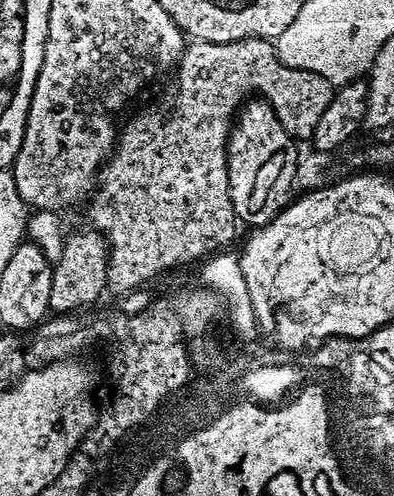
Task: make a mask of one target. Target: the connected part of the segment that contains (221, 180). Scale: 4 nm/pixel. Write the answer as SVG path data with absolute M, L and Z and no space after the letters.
M246 38L238 42L226 42L225 44L211 44L210 42L202 42L201 40L189 43L185 47L184 53L180 55L180 63L174 69L174 77L176 76L176 97L172 100L172 109L169 110L168 116L163 116L160 112L152 112L149 116L140 116L133 122L129 128L121 127L116 137L115 145L112 149L111 156L100 166L99 173L96 177L95 189L87 201L88 220L95 231L103 234L108 242L110 249L108 253L108 287L109 293L113 292L116 298L123 298L129 293L143 289L147 280L152 280L155 276L160 276L163 272L168 272L171 268L180 268L183 264L192 264L203 261L205 258L212 256L221 250L227 249L228 244L236 236L236 228L238 229L238 221L236 219L236 211L232 205L232 199L228 193L228 133L234 123L234 117L239 113L242 105L253 94L259 94L274 110L274 114L278 118L278 122L282 122L282 126L297 141L311 141L312 135L318 120L325 113L327 106L330 105L334 86L330 82L326 82L326 78L322 78L313 72L306 70L298 70L286 66L276 56L276 50L273 41L259 40L258 38Z

